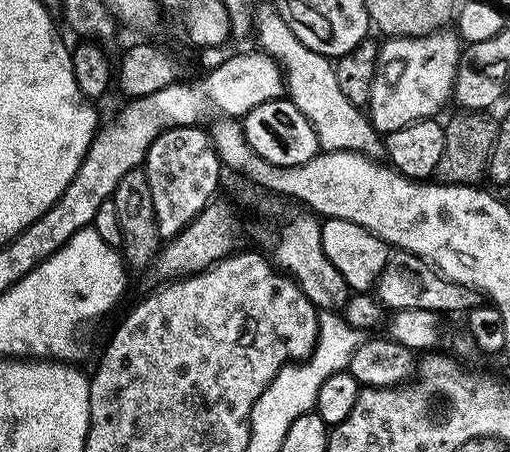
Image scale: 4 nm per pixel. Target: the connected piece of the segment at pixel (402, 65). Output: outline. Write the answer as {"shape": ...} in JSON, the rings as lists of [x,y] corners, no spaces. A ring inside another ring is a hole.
{"shape":[[[448,28],[425,38],[392,38],[385,41],[380,51],[380,67],[370,103],[371,124],[377,133],[387,136],[402,128],[410,128],[415,122],[435,119],[436,113],[450,102],[461,53],[461,39]]]}

